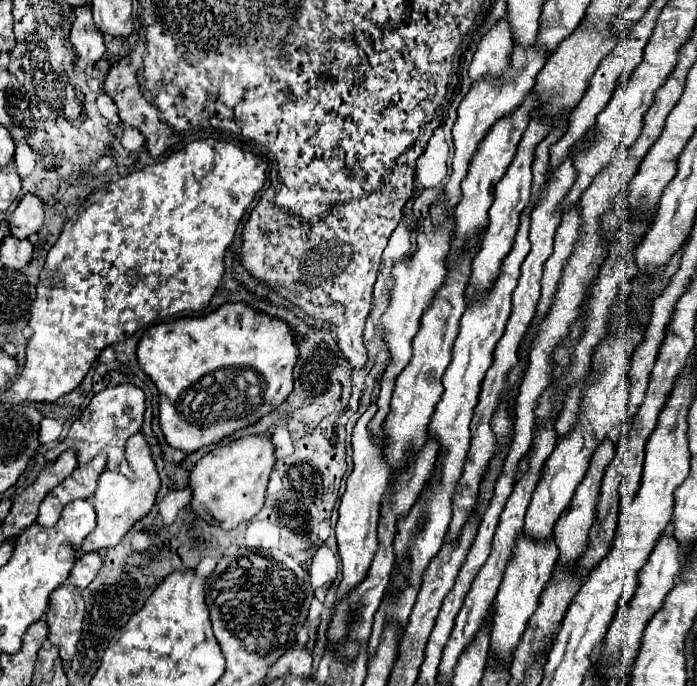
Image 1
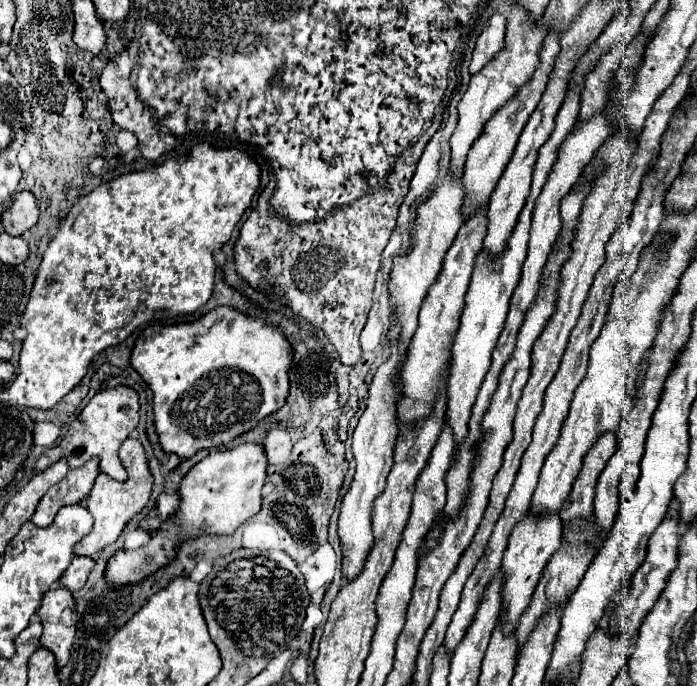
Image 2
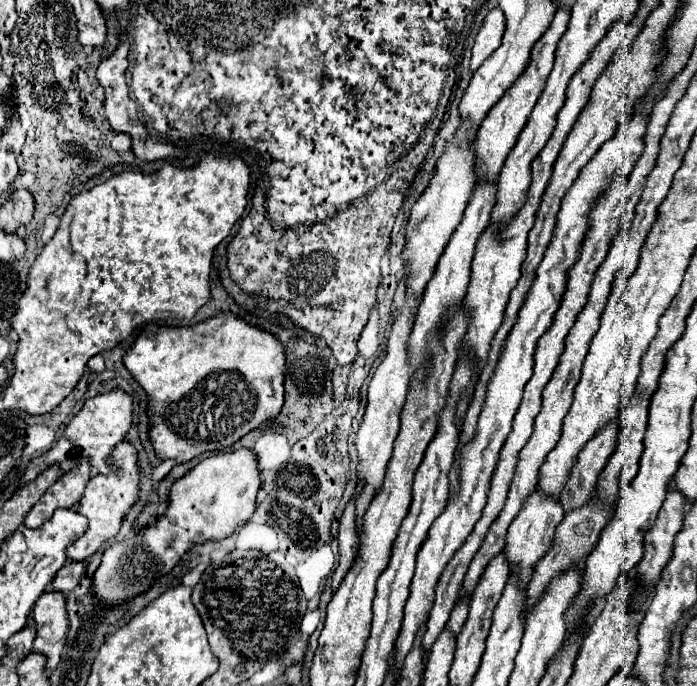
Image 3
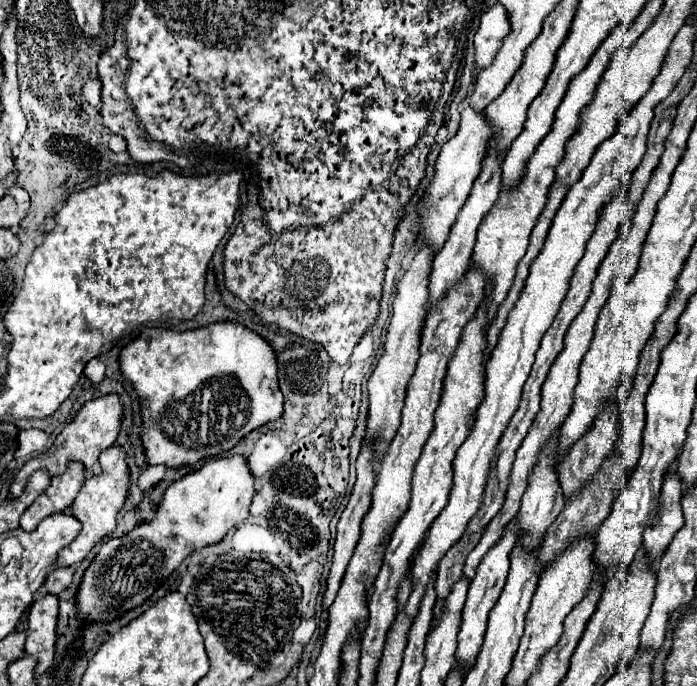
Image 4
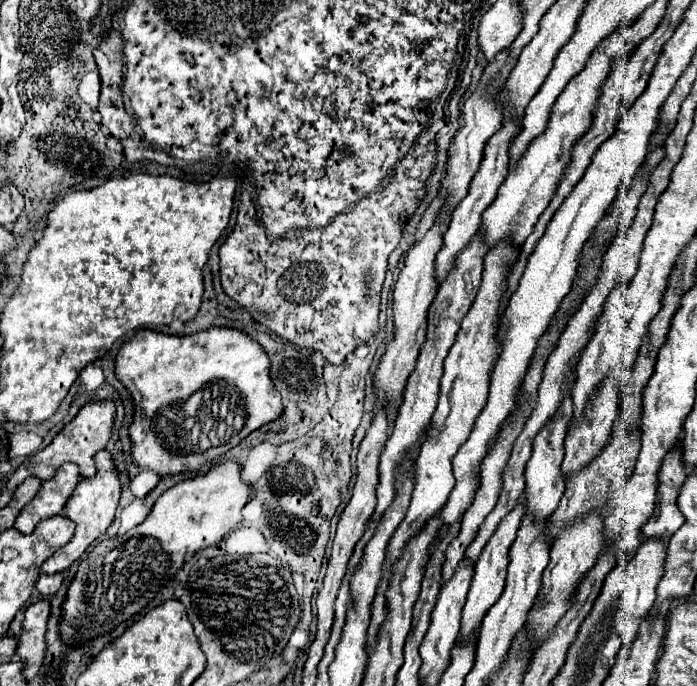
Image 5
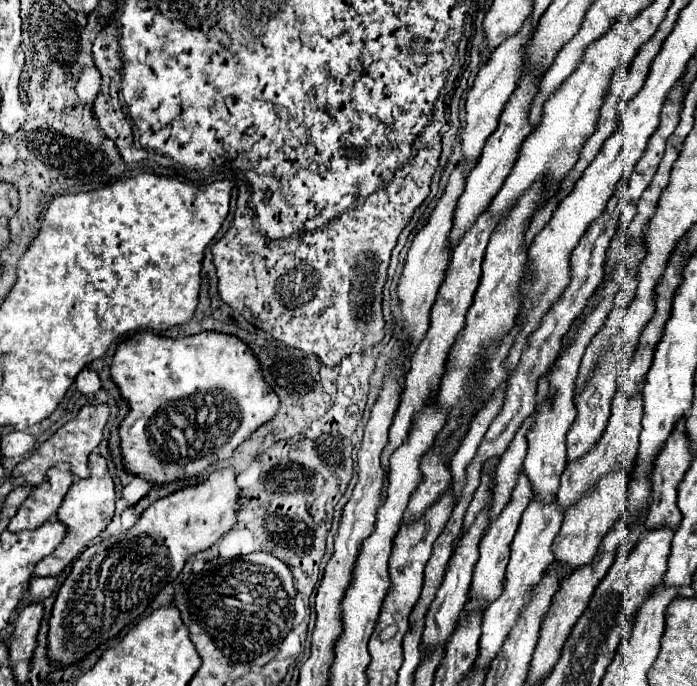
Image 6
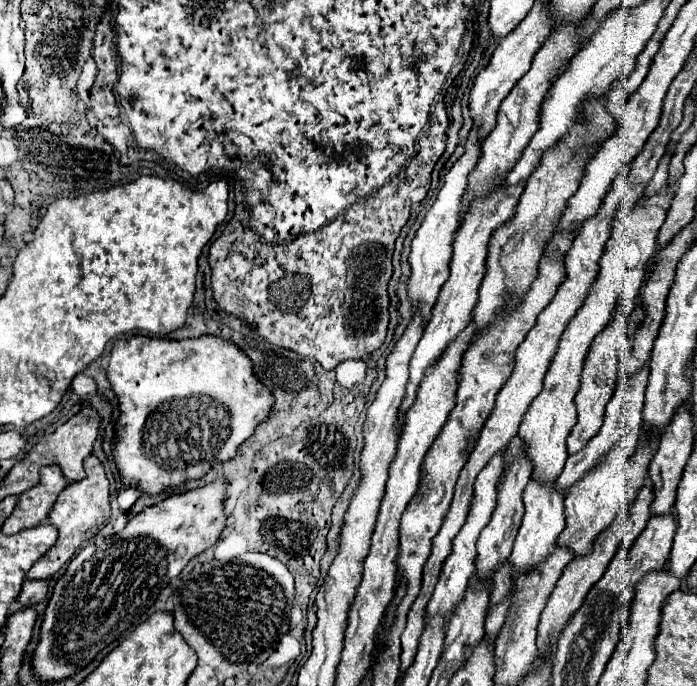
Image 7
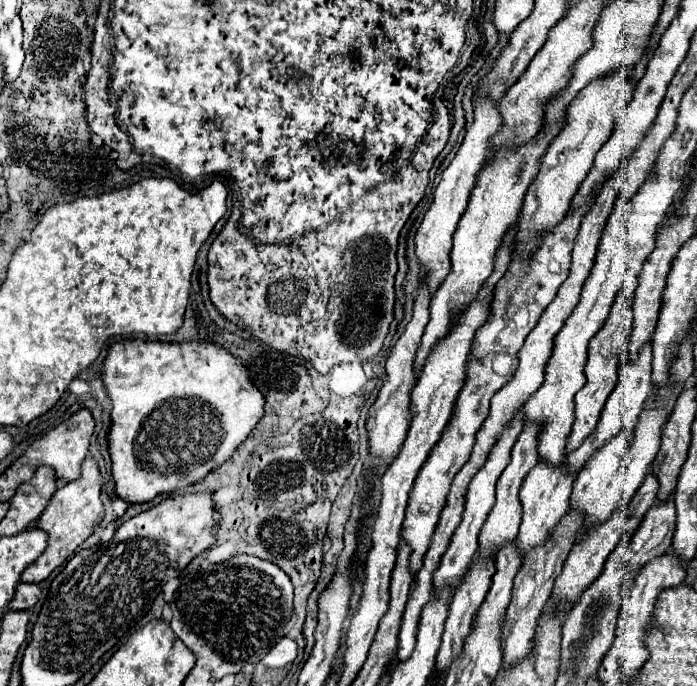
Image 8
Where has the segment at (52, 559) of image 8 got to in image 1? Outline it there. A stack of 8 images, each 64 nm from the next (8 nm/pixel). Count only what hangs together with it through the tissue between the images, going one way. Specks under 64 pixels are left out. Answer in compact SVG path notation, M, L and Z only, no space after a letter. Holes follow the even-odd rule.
M142 432L134 434L128 440L126 456L128 456L128 462L132 464L136 480L128 480L126 476L120 476L116 472L102 472L102 476L98 480L98 488L96 488L94 498L92 498L92 504L94 504L96 514L98 514L98 524L96 524L94 532L84 540L84 550L86 552L116 546L130 532L130 528L138 520L142 520L152 510L152 506L156 504L156 496L160 492L160 476L158 476L156 464L152 460L150 446L148 446Z

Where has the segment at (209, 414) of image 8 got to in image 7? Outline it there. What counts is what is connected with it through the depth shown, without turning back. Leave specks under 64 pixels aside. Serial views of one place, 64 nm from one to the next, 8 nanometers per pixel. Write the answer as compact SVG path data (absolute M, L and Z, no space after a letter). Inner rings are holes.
M144 334L118 340L110 354L108 380L120 402L114 460L122 482L138 486L144 494L158 494L186 480L202 478L216 462L234 458L238 446L252 436L274 406L272 392L254 376L252 360L234 342L208 334L190 340L150 338Z

